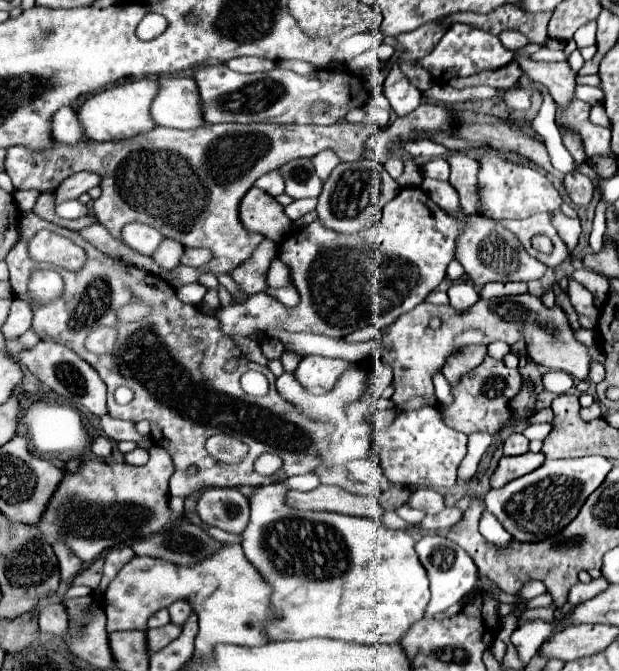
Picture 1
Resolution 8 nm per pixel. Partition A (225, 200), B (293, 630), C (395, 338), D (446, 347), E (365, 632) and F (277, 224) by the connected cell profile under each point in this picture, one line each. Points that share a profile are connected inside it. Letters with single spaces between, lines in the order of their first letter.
A
B E
C D
F

